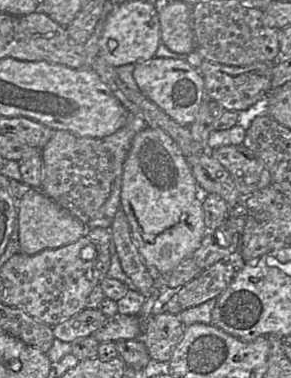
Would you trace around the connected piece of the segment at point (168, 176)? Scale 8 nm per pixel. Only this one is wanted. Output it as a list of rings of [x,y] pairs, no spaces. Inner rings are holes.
[[[147,127],[133,138],[124,162],[120,208],[124,211],[138,252],[151,272],[168,275],[183,259],[191,257],[208,232],[199,190],[191,168],[175,141],[162,129]]]

